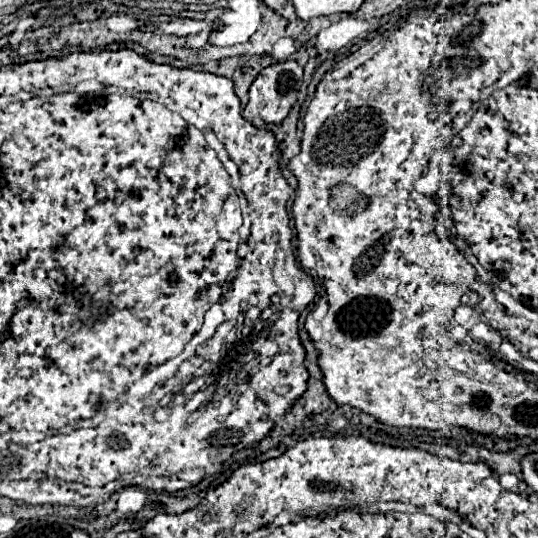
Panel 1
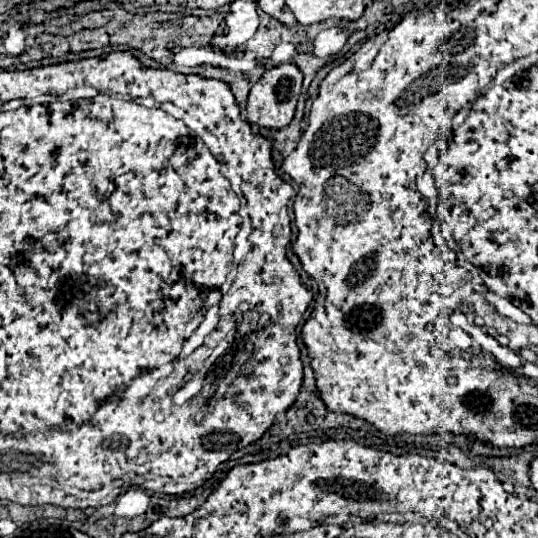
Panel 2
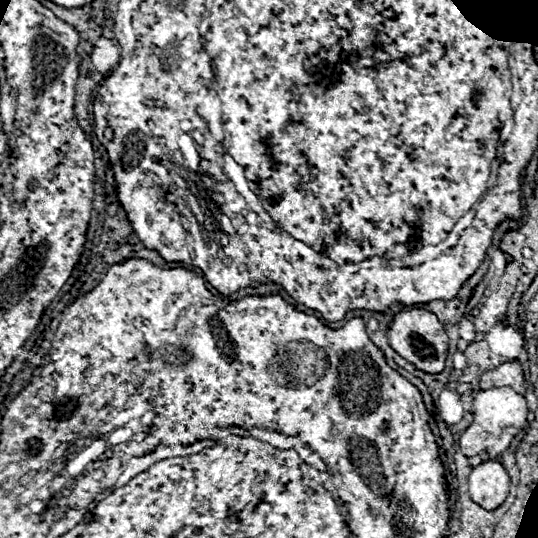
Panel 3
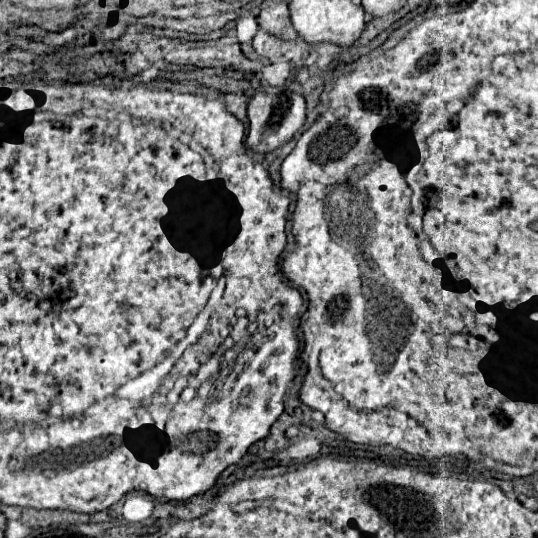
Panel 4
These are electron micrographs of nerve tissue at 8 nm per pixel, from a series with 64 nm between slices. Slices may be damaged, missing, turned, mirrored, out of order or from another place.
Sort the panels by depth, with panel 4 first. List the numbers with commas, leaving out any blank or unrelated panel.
4, 3, 2, 1

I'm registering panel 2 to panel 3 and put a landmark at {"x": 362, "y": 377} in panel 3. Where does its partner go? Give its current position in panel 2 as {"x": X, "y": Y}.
{"x": 332, "y": 141}

